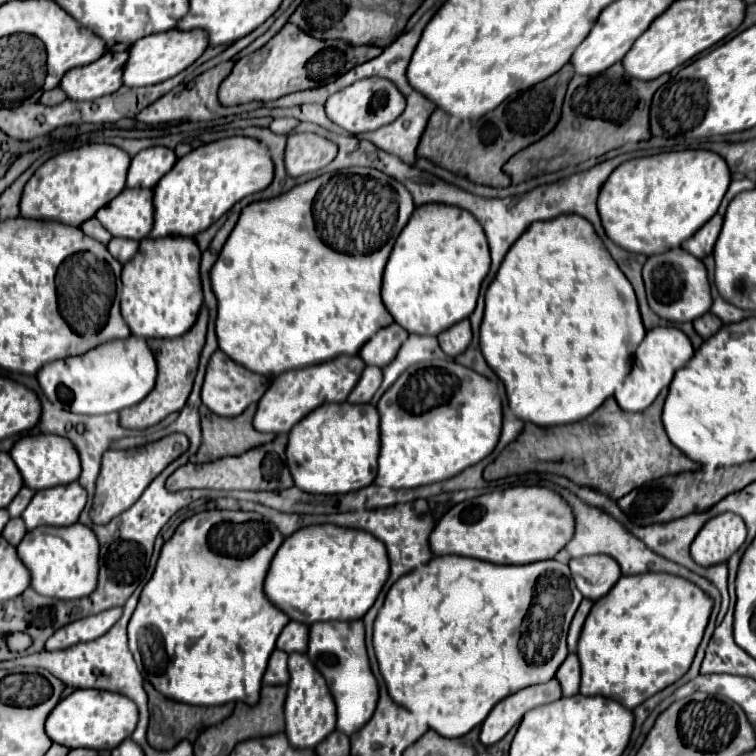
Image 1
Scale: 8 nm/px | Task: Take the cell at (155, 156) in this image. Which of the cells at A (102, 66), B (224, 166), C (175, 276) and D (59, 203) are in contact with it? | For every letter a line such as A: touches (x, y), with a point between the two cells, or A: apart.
A: apart
B: touches (165, 173)
C: apart
D: touches (127, 172)

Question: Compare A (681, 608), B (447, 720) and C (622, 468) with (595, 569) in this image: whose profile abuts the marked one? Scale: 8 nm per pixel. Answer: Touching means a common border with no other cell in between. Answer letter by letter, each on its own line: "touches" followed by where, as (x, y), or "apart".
A: touches (608, 590)
B: touches (574, 582)
C: apart

